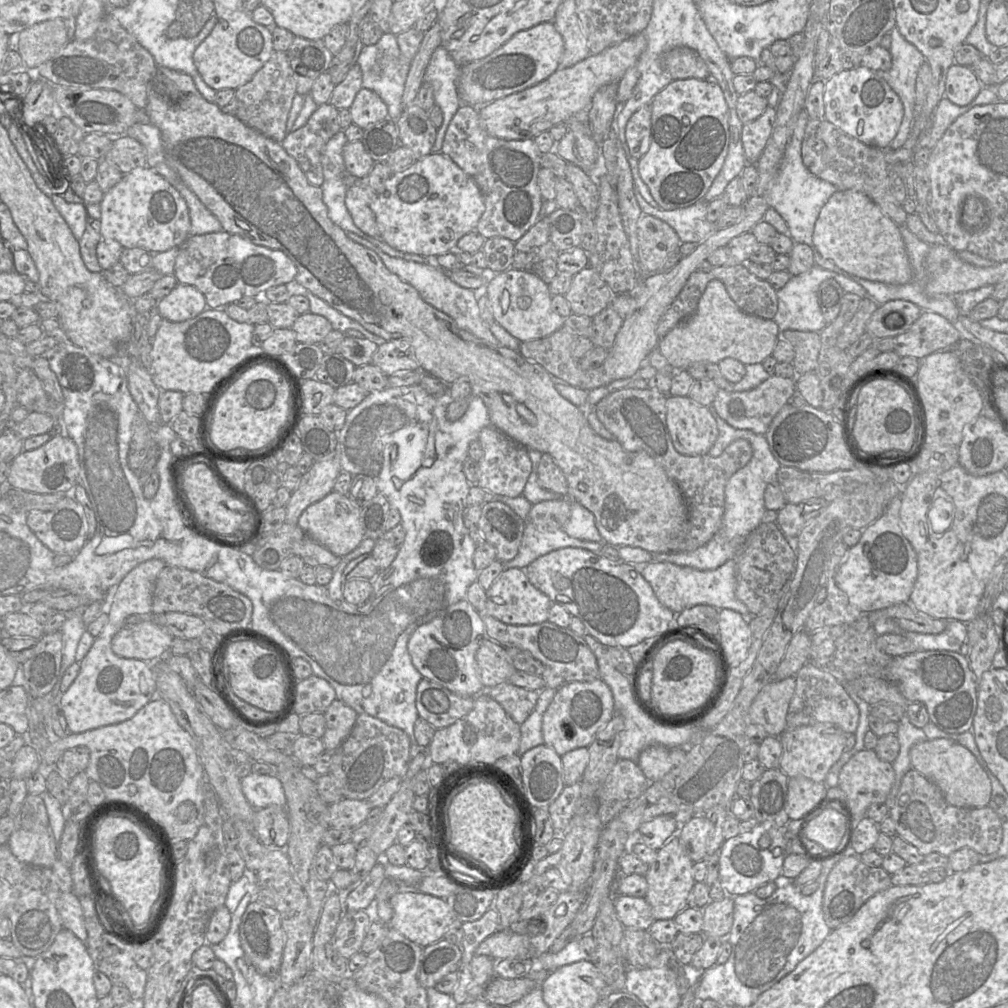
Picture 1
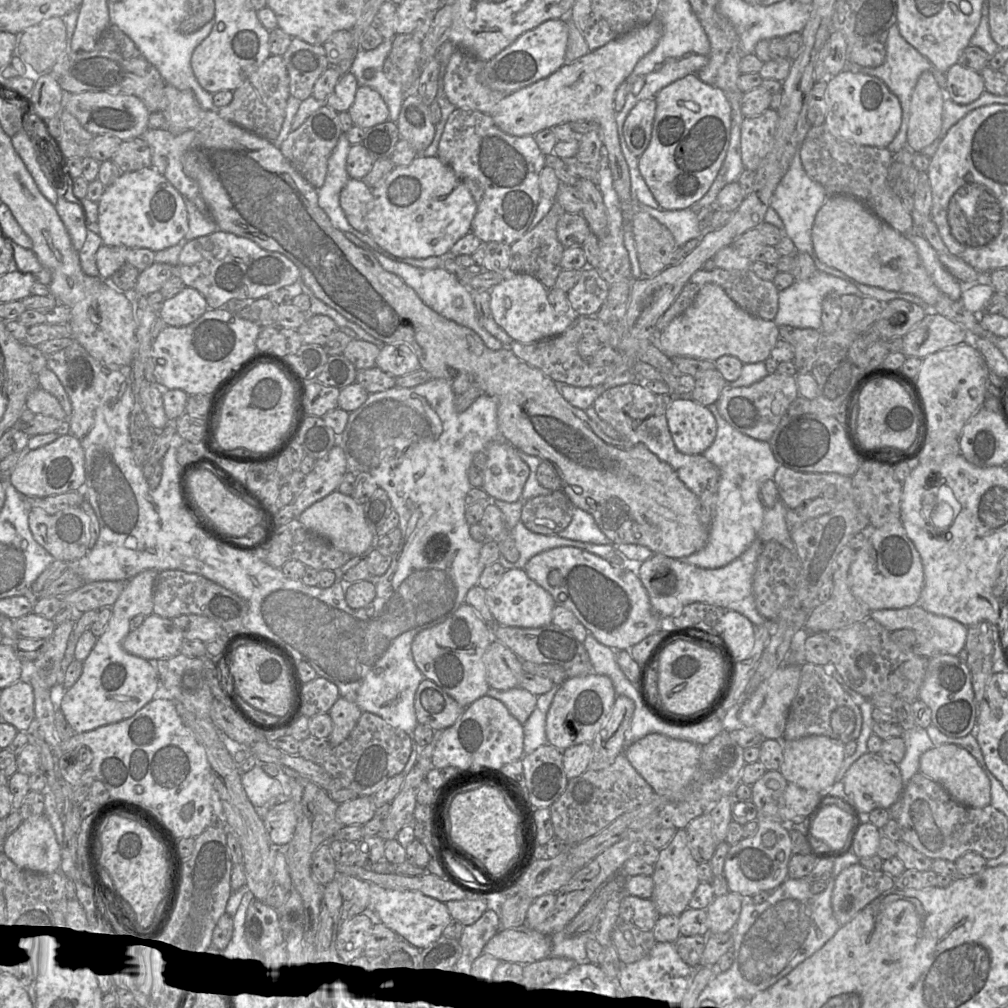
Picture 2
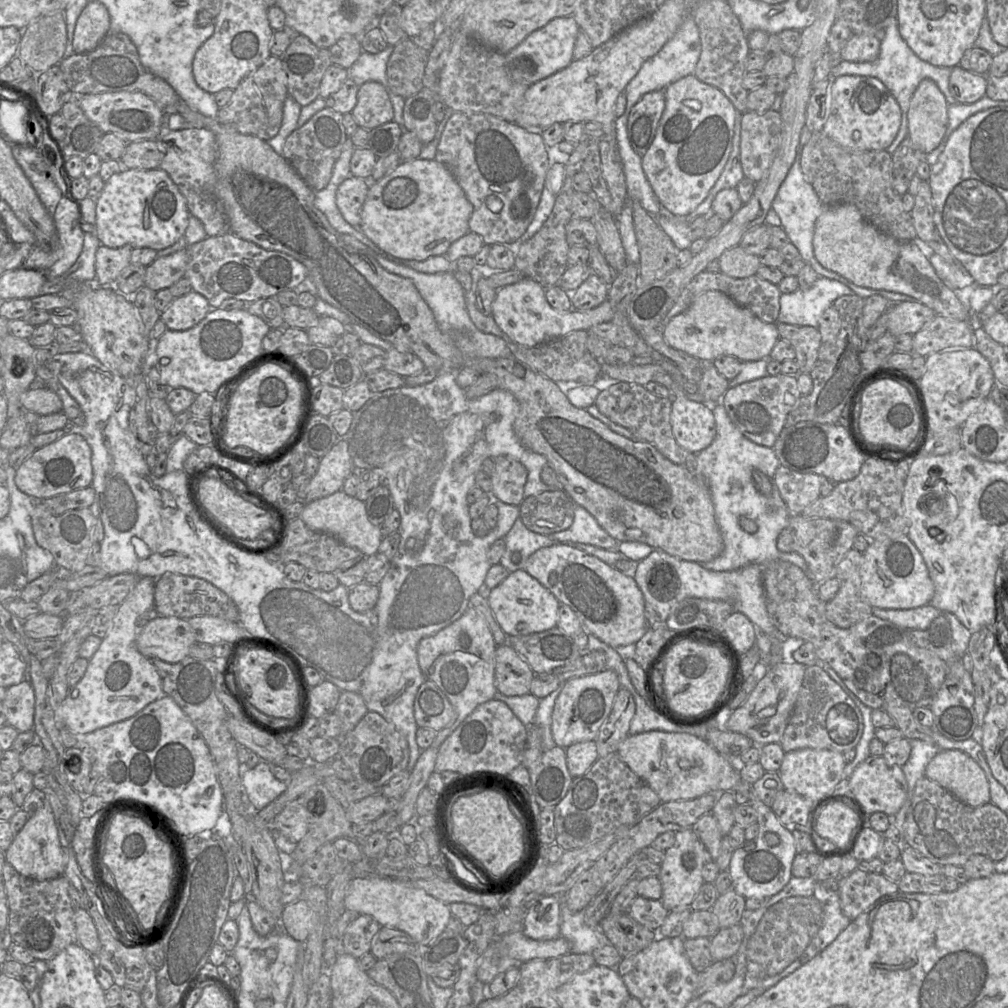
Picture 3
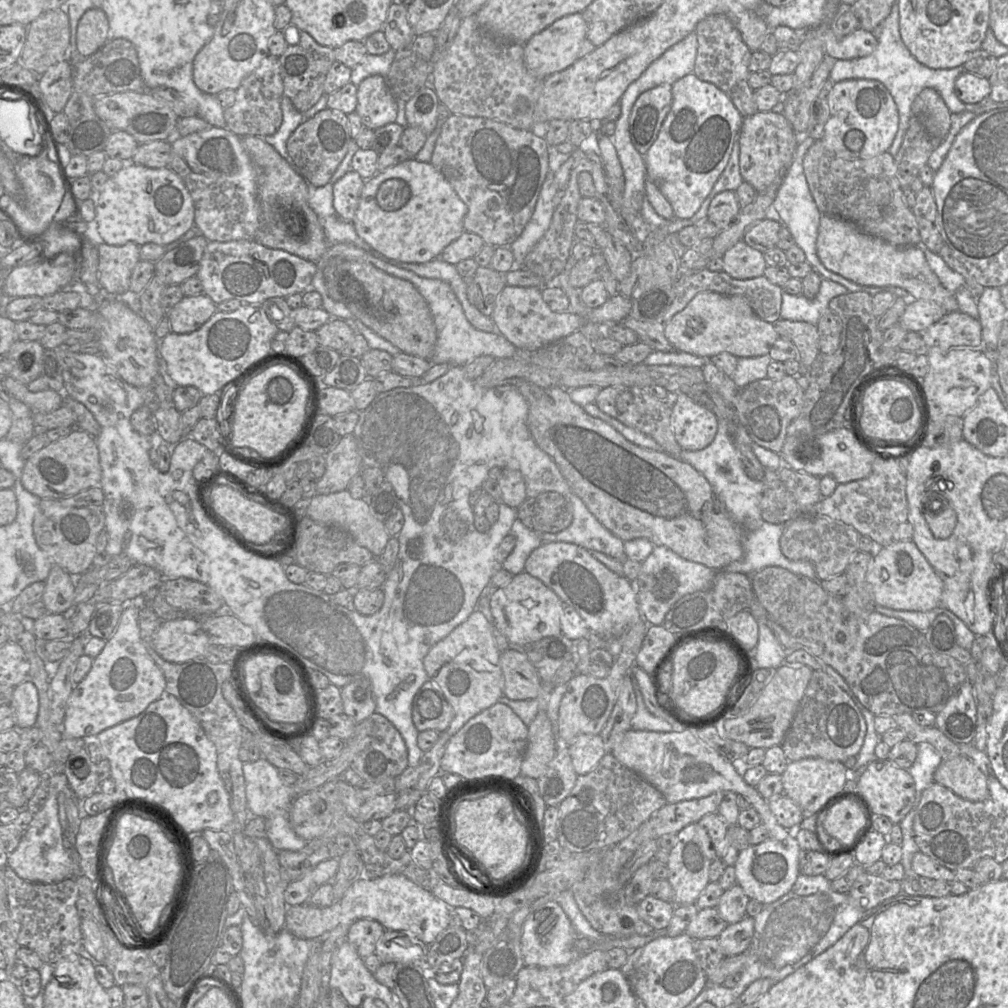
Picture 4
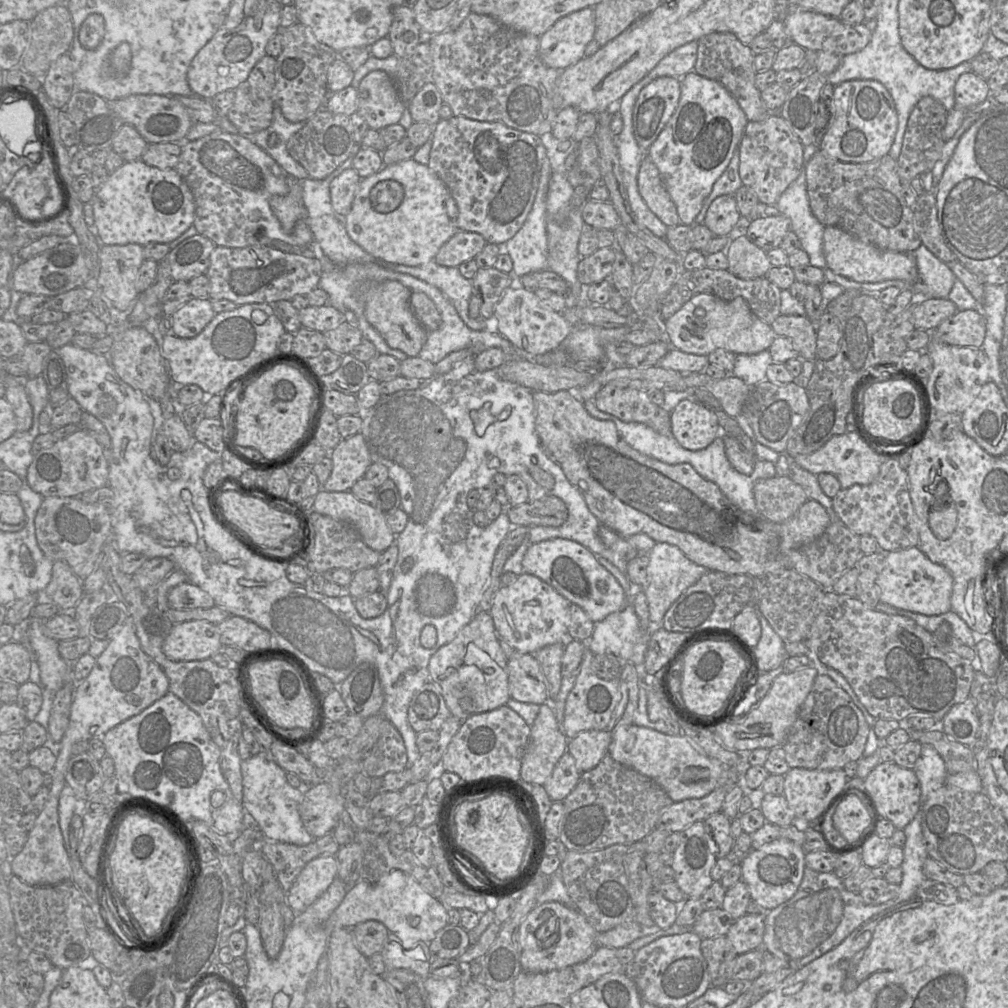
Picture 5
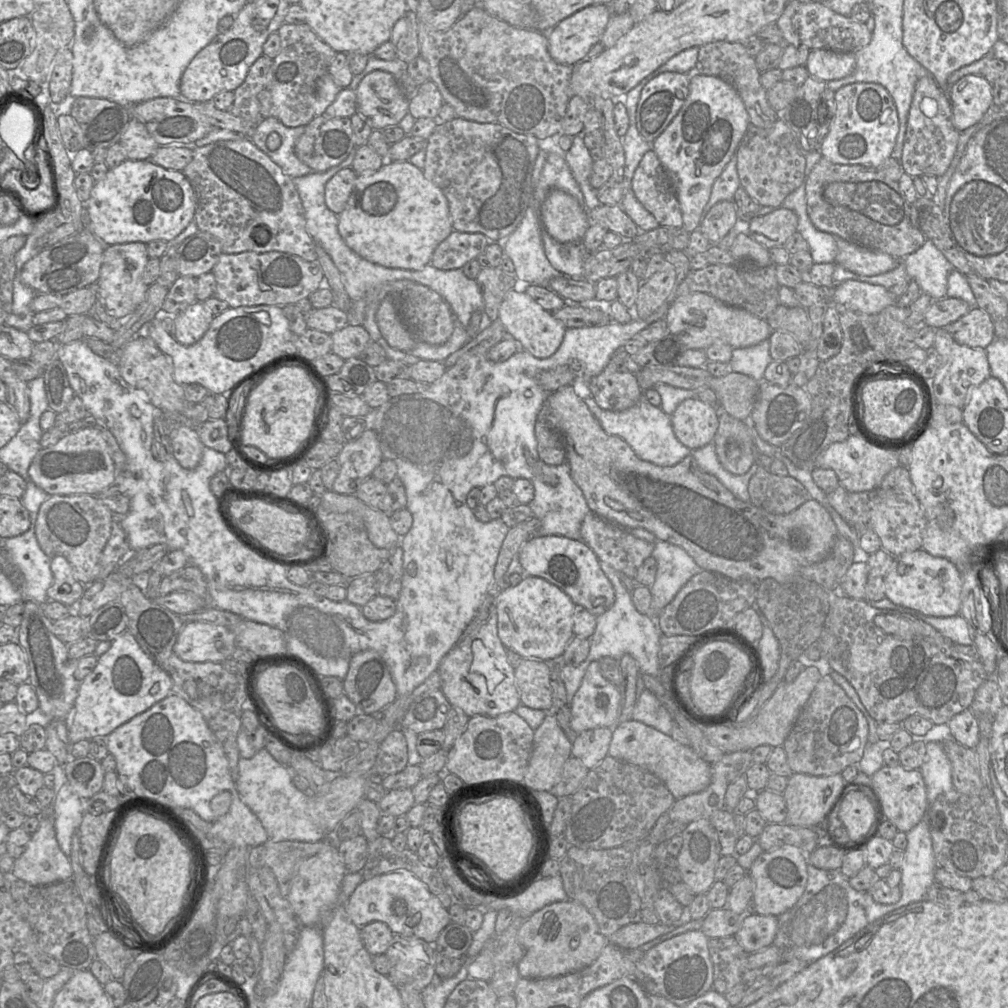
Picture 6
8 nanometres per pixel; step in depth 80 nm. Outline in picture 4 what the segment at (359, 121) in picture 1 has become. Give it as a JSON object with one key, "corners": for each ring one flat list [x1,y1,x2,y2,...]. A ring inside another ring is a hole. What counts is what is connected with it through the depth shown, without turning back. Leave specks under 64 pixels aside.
{"corners":[[372,75,361,81,357,87,355,112,363,125,372,130,396,122,397,99,391,93,385,77]]}

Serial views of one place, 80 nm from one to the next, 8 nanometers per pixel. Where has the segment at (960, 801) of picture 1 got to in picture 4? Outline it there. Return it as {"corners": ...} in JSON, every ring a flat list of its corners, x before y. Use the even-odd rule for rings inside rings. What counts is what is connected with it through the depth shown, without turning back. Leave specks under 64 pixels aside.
{"corners":[[963,755,949,760,942,759,933,779,935,783,947,787,968,801,980,802,990,798,985,775]]}

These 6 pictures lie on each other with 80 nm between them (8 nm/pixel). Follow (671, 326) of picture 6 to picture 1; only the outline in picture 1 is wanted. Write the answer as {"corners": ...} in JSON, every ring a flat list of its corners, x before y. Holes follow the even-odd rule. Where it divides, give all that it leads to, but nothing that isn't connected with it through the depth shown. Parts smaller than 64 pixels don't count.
{"corners":[[713,279,708,282,695,313,659,339,657,347,677,371,687,370,696,362,717,364,724,358,736,359,744,365,762,363,772,355,779,337,779,327,773,319,743,312,731,299,724,283]]}

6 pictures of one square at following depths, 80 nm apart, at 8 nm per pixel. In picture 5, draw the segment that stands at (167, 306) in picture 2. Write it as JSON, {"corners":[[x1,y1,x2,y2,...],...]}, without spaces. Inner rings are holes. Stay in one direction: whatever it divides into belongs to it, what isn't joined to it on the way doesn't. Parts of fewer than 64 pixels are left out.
{"corners":[[191,298,172,315,172,332,179,338,193,338,200,334,216,313,210,299]]}

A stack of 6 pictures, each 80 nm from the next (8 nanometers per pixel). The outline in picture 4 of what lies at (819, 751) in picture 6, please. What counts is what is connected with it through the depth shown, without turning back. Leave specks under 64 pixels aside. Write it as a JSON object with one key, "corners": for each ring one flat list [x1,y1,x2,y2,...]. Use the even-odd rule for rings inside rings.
{"corners":[[813,670,803,699,780,746,789,762,806,758,822,758,843,763,850,756,858,755,864,743,866,732,865,719,849,695,826,672]]}

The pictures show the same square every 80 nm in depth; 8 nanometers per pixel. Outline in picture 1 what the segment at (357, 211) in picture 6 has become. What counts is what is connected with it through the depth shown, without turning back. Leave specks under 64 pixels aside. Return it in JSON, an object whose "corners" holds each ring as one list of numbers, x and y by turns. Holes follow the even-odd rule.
{"corners":[[442,152,430,153,415,162,402,172,394,173,380,189,375,191,377,199,375,201,375,216,380,238,398,251,417,254,424,257,437,257,447,252,453,252,457,248,458,241,466,234,476,230,478,222,485,211,485,202,477,183,466,174,453,160]]}

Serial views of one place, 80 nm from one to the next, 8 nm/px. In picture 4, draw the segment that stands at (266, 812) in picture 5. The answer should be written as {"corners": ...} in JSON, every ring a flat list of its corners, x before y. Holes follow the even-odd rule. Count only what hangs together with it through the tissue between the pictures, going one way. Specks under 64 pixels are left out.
{"corners":[[261,757,255,762,242,765,245,779,245,795,248,811,255,816,263,817,266,822,266,838,276,851,303,849,308,841,296,835,289,821,289,813,293,800,293,787,285,784,279,776,278,769]]}

